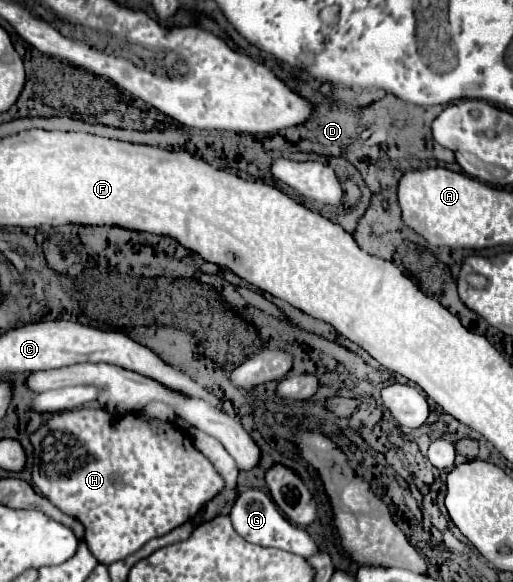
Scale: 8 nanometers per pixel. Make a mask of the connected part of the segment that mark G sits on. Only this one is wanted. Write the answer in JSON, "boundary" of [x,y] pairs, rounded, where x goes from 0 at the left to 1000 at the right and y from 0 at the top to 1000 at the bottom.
{"boundary":[[[481,840],[478,847],[466,851],[466,857],[458,861],[458,871],[450,875],[450,899],[454,899],[454,909],[478,926],[478,930],[489,930],[497,936],[513,936],[513,940],[536,940],[536,943],[552,943],[552,947],[563,947],[563,950],[575,950],[575,954],[587,954],[587,957],[606,957],[618,950],[618,936],[614,930],[606,926],[606,919],[571,902],[544,875],[540,868],[532,864],[532,857],[524,851],[517,851],[513,844],[505,840]]]}

